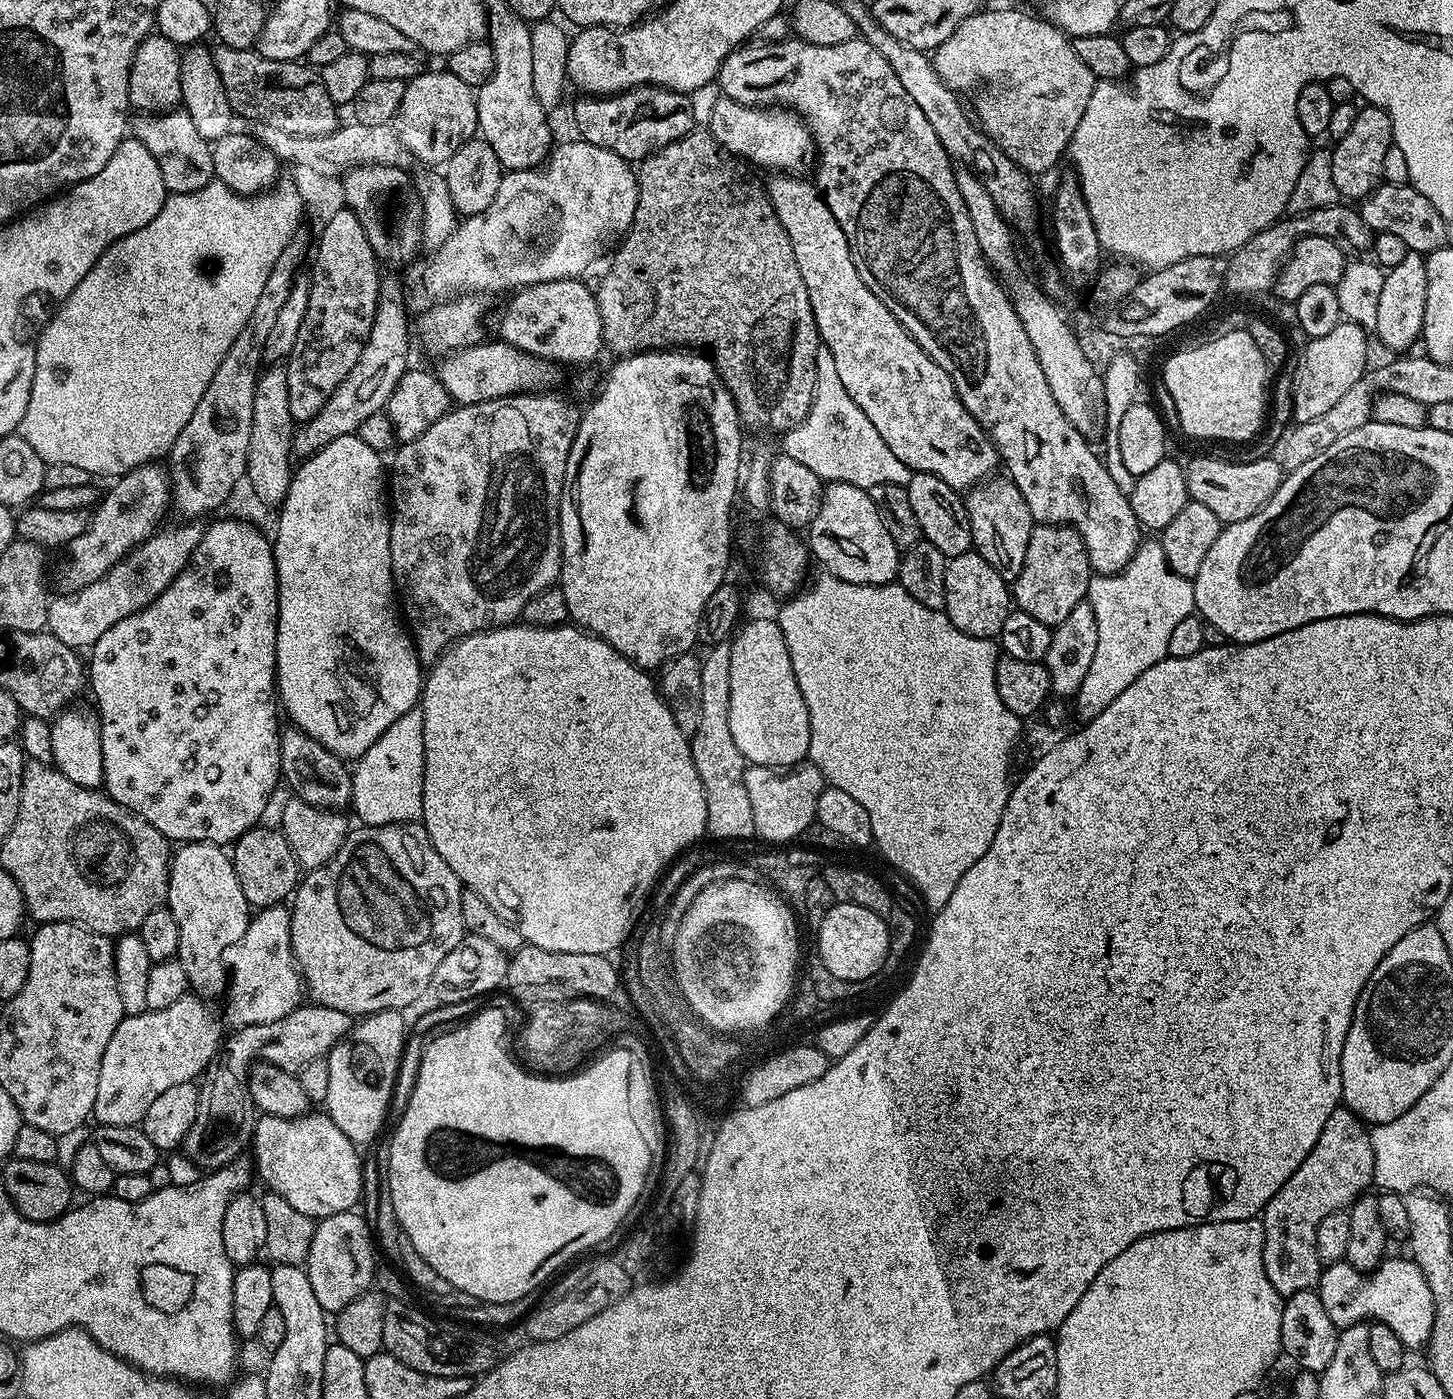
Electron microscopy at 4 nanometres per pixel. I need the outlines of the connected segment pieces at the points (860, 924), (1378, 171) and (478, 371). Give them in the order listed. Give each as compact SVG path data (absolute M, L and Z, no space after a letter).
M836 902L820 919L818 931L820 933L816 936L816 944L820 947L820 960L824 963L823 971L827 975L846 980L866 980L884 968L890 939L885 917L874 914L863 906Z
M1364 106L1357 111L1354 126L1346 133L1346 138L1335 141L1331 149L1334 166L1334 186L1341 197L1359 202L1379 188L1384 175L1382 162L1386 159L1386 150L1393 148L1390 114L1381 108Z
M477 342L466 348L458 348L445 355L434 375L448 392L449 401L457 405L481 404L483 400L493 400L503 396L515 396L517 392L530 392L541 387L541 361L537 357L518 351L503 342L484 344Z

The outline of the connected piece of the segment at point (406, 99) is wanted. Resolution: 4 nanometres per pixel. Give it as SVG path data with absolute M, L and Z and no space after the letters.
M421 71L414 79L407 81L392 127L413 159L434 168L445 165L456 150L477 133L475 91L450 71Z

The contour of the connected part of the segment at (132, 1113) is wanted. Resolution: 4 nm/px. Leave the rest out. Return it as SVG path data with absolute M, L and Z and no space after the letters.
M189 994L178 998L174 1006L166 1006L166 1010L124 1017L118 1030L114 1030L114 1038L110 1038L110 1046L106 1046L106 1054L102 1054L102 1070L98 1074L98 1098L94 1098L92 1111L97 1125L139 1125L146 1110L150 1110L151 1104L165 1090L170 1090L170 1086L182 1086L182 1082L195 1081L213 1063L212 1055L215 1052L217 1055L222 1048L220 1020L203 1003L207 1004L199 995Z

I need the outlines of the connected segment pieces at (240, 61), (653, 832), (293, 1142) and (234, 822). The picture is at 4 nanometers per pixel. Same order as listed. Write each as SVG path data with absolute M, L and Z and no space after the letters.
M220 46L217 49L212 52L212 64L233 113L241 112L251 122L269 124L295 136L321 136L338 127L338 105L332 101L330 94L326 94L319 75L307 63L262 58L252 48Z
M513 622L502 628L488 628L485 632L475 632L469 636L455 641L440 655L439 660L427 669L422 680L422 691L418 707L422 710L422 742L424 743L424 785L422 786L422 810L420 816L425 830L428 831L430 842L434 850L438 850L440 857L454 870L454 874L460 879L464 888L474 890L474 894L482 894L506 922L510 922L522 934L522 938L534 946L542 946L542 950L554 950L566 954L612 954L612 951L623 942L632 928L632 915L636 907L644 900L644 895L651 893L657 885L657 881L664 875L666 869L676 860L681 853L687 852L703 837L705 838L707 828L706 794L703 792L702 778L698 776L698 770L694 766L694 758L691 756L689 737L678 730L678 722L674 722L674 714L666 706L666 702L660 696L660 690L655 679L652 680L645 669L632 664L618 650L614 650L601 640L600 637L591 635L579 626L571 623L560 624L557 628L539 628L533 624Z
M309 1114L307 1116L299 1116L296 1120L287 1120L286 1118L278 1118L277 1116L261 1115L256 1121L256 1131L252 1133L252 1143L250 1145L250 1156L254 1161L254 1172L260 1180L265 1184L268 1192L278 1194L290 1202L290 1206L294 1206L294 1210L299 1210L301 1214L313 1218L323 1218L330 1214L338 1214L339 1212L350 1212L357 1207L356 1203L360 1200L360 1187L364 1184L364 1172L360 1169L360 1156L357 1145L350 1142L350 1138L346 1138L346 1134L342 1134L342 1130L338 1130L338 1126L334 1126L334 1122L326 1114Z
M216 520L216 521L214 521L214 522L213 522L213 524L212 524L212 525L210 525L210 526L208 526L208 525L207 525L207 527L205 527L205 528L204 528L204 529L203 529L203 536L202 536L202 538L201 538L201 541L200 541L200 542L198 542L198 546L197 546L197 548L196 548L196 549L194 549L194 550L193 550L193 554L192 554L192 557L191 557L191 558L189 558L189 562L188 562L188 564L187 564L187 565L186 565L186 566L185 566L185 568L184 568L184 569L182 569L182 571L181 571L181 572L180 572L180 573L178 573L178 574L177 574L177 576L176 576L176 577L175 577L175 578L173 578L173 580L172 580L172 584L171 584L171 585L169 585L169 587L168 587L168 588L167 588L167 589L165 589L165 591L164 591L164 592L161 592L161 593L160 593L160 595L159 595L159 596L157 596L157 598L156 598L156 599L155 599L155 600L149 600L149 601L148 601L148 603L147 603L147 604L145 604L145 605L144 605L144 607L142 607L142 608L139 608L139 609L137 609L137 611L136 611L136 612L134 612L134 613L130 613L130 615L129 615L129 616L128 616L128 617L124 617L124 618L122 618L122 620L121 620L121 621L118 621L118 622L116 622L116 623L115 623L115 624L114 624L114 626L110 626L110 628L109 628L109 629L108 629L108 630L106 630L106 632L105 632L105 633L104 633L104 634L102 634L102 636L101 636L101 637L100 637L100 638L98 638L98 640L97 640L97 642L96 642L96 644L94 644L94 645L93 645L93 646L91 646L91 648L90 648L90 653L92 653L92 661L91 661L91 660L90 660L90 659L89 659L89 660L88 660L88 661L87 661L87 664L86 664L86 680L87 680L87 683L88 683L88 684L89 684L89 685L90 685L90 692L91 692L91 688L92 688L92 696L93 696L93 698L94 698L94 699L96 699L96 708L97 708L97 710L98 710L98 711L100 711L100 716L99 716L99 715L98 715L98 731L99 731L99 733L100 733L100 745L101 745L101 746L102 746L102 760L103 760L103 766L104 766L104 783L103 783L103 787L104 787L104 788L105 788L105 789L106 789L106 792L107 792L107 795L109 795L109 796L111 796L111 797L112 797L112 799L113 799L113 800L115 800L115 801L116 801L116 803L118 803L118 804L123 804L123 805L127 805L127 807L128 807L128 808L129 808L129 809L131 809L131 811L133 811L133 812L135 812L135 813L136 813L136 815L137 815L137 816L140 816L140 817L141 817L141 818L142 818L142 819L144 819L144 820L145 820L145 821L146 821L146 822L150 822L150 826L154 826L154 827L155 827L155 828L157 828L157 830L158 830L158 831L160 831L160 833L162 833L162 834L163 834L163 836L166 836L166 837L168 837L168 839L169 839L169 841L172 841L172 842L208 842L208 843L210 843L210 844L218 844L218 845L221 845L221 846L228 846L228 845L231 845L231 844L232 844L232 843L233 843L233 842L234 842L234 841L235 841L235 840L237 840L237 838L238 838L238 837L240 837L240 836L241 836L241 835L242 835L242 834L246 834L246 833L247 833L247 832L249 832L249 831L250 831L250 830L251 830L251 828L254 828L254 827L257 827L257 825L259 825L259 824L260 824L260 823L261 823L261 820L260 820L260 815L262 815L262 814L263 814L263 812L264 812L264 811L266 811L266 810L267 810L267 808L268 808L268 799L270 799L270 798L271 798L271 796L272 796L272 791L274 791L274 790L275 790L275 788L276 788L276 783L277 783L277 784L278 784L278 785L279 785L279 784L280 784L280 783L281 783L281 780L282 780L282 777L281 777L281 775L280 775L280 734L281 734L281 731L282 731L282 728L281 728L281 725L279 725L279 726L278 726L278 725L276 725L276 708L277 708L277 712L278 712L278 693L277 693L277 690L276 690L276 559L275 559L275 558L274 558L274 554L273 554L273 553L272 553L272 546L273 546L273 541L272 541L272 540L271 540L271 539L269 539L269 537L268 537L268 540L267 540L267 538L266 538L266 537L264 537L264 536L263 536L263 534L262 534L262 533L260 533L260 532L259 532L259 530L258 530L258 529L256 529L256 528L255 528L255 526L254 526L254 525L252 525L252 524L243 524L243 522L242 522L242 521L240 521L240 520Z

